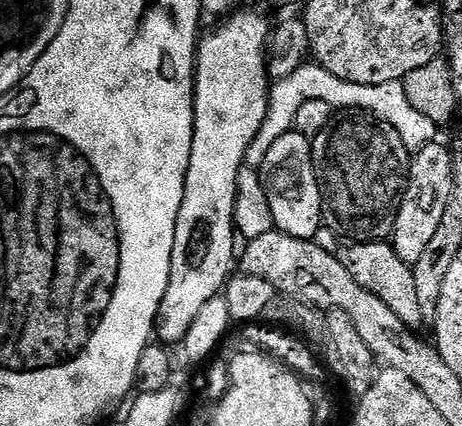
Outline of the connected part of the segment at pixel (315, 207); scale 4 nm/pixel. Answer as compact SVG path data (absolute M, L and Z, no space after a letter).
M294 131L281 135L281 139L269 147L269 155L265 155L259 168L259 179L263 182L265 199L269 203L272 226L280 233L306 241L312 240L323 225L321 191L313 167L311 143L312 138Z

